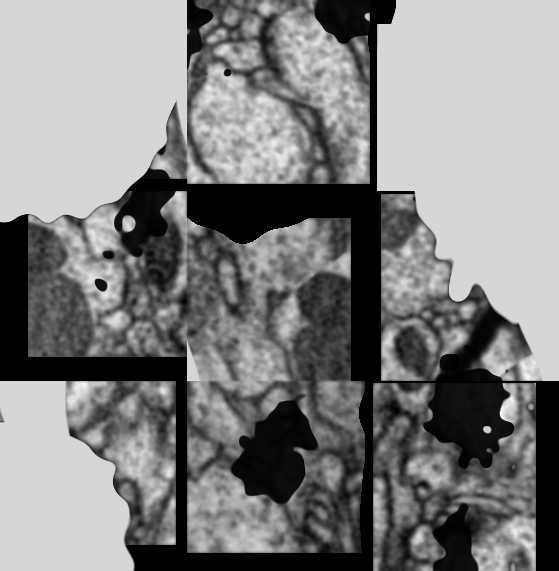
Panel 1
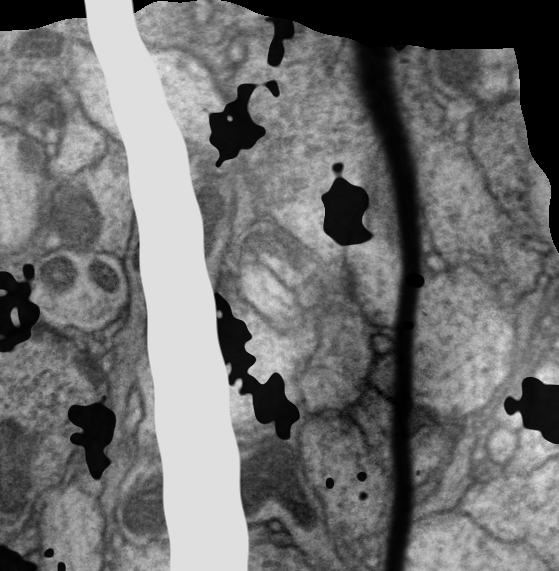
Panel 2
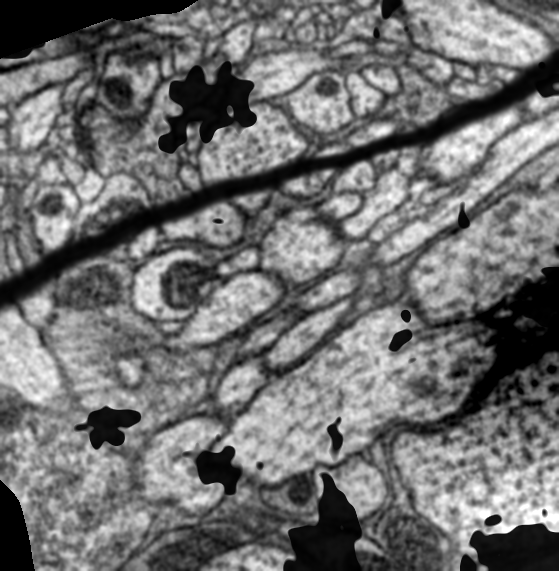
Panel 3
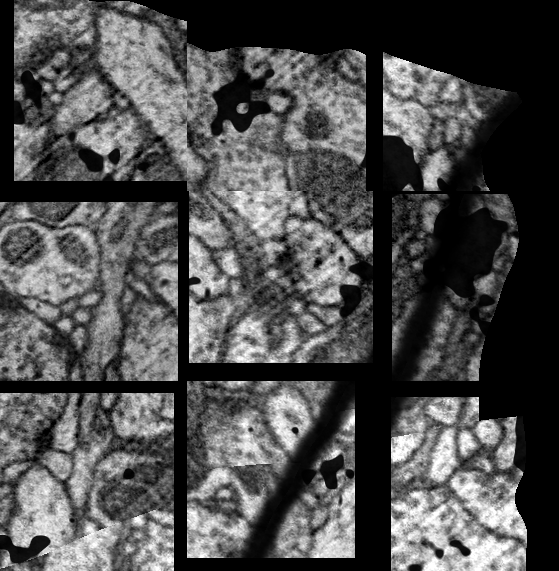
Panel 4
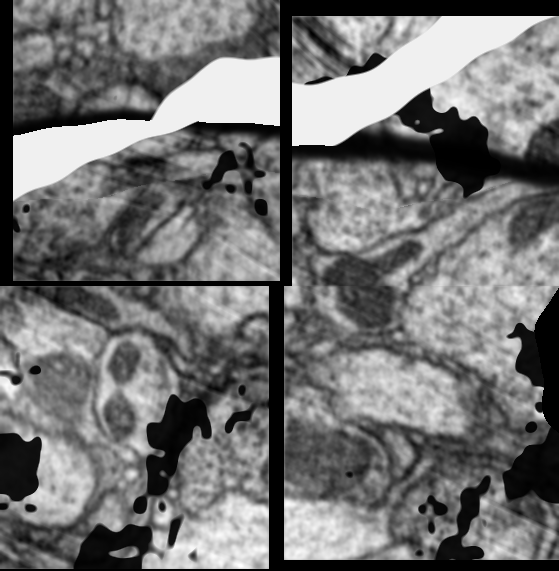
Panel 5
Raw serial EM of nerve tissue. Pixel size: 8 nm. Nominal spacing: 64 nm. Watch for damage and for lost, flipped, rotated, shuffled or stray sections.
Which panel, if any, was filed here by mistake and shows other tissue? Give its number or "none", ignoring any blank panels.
3

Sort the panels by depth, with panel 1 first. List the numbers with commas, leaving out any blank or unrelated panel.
1, 4, 2, 5

